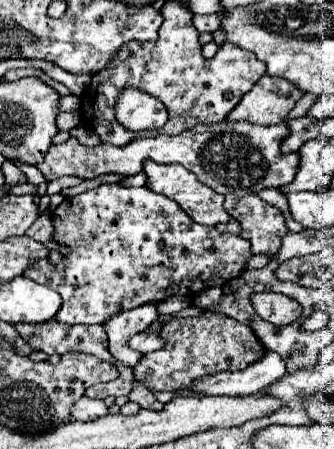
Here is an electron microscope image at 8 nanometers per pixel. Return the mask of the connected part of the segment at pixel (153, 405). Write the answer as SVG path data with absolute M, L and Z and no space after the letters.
M135 381L133 391L129 393L129 401L135 401L141 409L153 409L153 411L161 411L163 405L153 397L153 393L149 389L145 389L141 383Z

